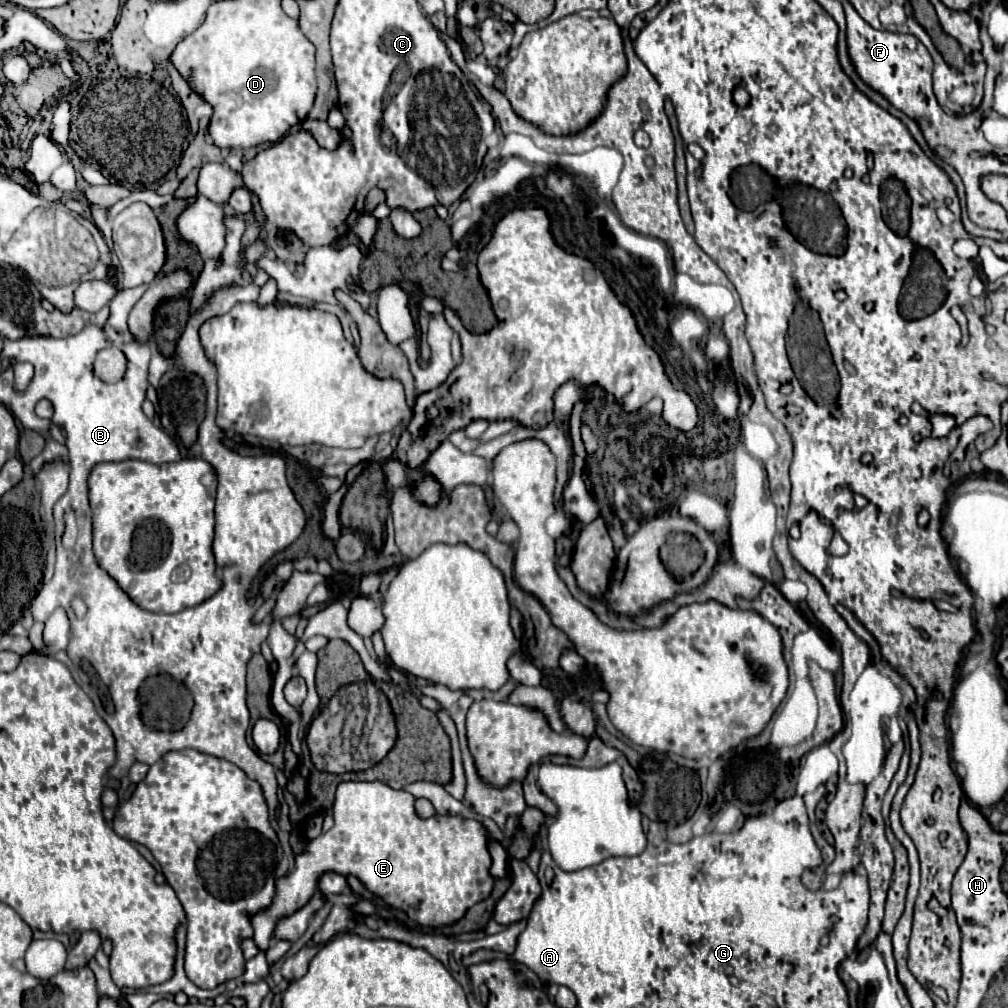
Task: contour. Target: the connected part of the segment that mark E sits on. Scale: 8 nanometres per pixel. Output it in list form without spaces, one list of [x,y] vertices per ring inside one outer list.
[[[342,782],[336,790],[336,800],[332,804],[332,814],[334,814],[334,826],[328,832],[322,832],[316,840],[310,840],[296,856],[296,870],[290,876],[278,878],[276,882],[276,900],[266,912],[260,912],[254,916],[254,942],[256,946],[266,952],[268,950],[268,940],[274,932],[276,920],[292,914],[300,906],[304,906],[314,890],[318,876],[322,872],[338,872],[338,874],[352,874],[356,876],[370,892],[380,896],[388,906],[396,910],[404,910],[414,922],[422,926],[444,926],[460,920],[464,912],[474,906],[476,902],[482,902],[490,896],[494,880],[490,876],[490,852],[488,852],[488,840],[490,832],[486,826],[478,820],[468,820],[462,816],[432,816],[428,820],[420,820],[414,814],[414,796],[406,790],[394,790],[388,788],[390,794],[386,796],[386,788],[372,790],[370,782]]]

